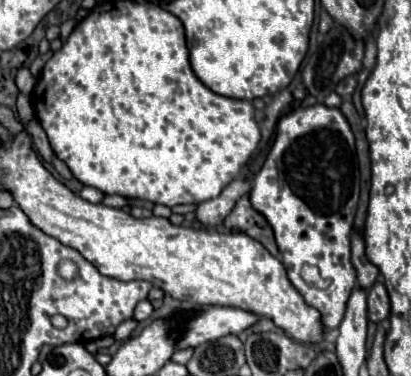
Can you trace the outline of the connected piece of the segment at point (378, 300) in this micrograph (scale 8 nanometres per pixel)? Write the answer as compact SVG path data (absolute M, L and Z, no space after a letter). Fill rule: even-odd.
M375 282L367 290L367 314L373 322L381 322L389 316L389 296L381 282Z

